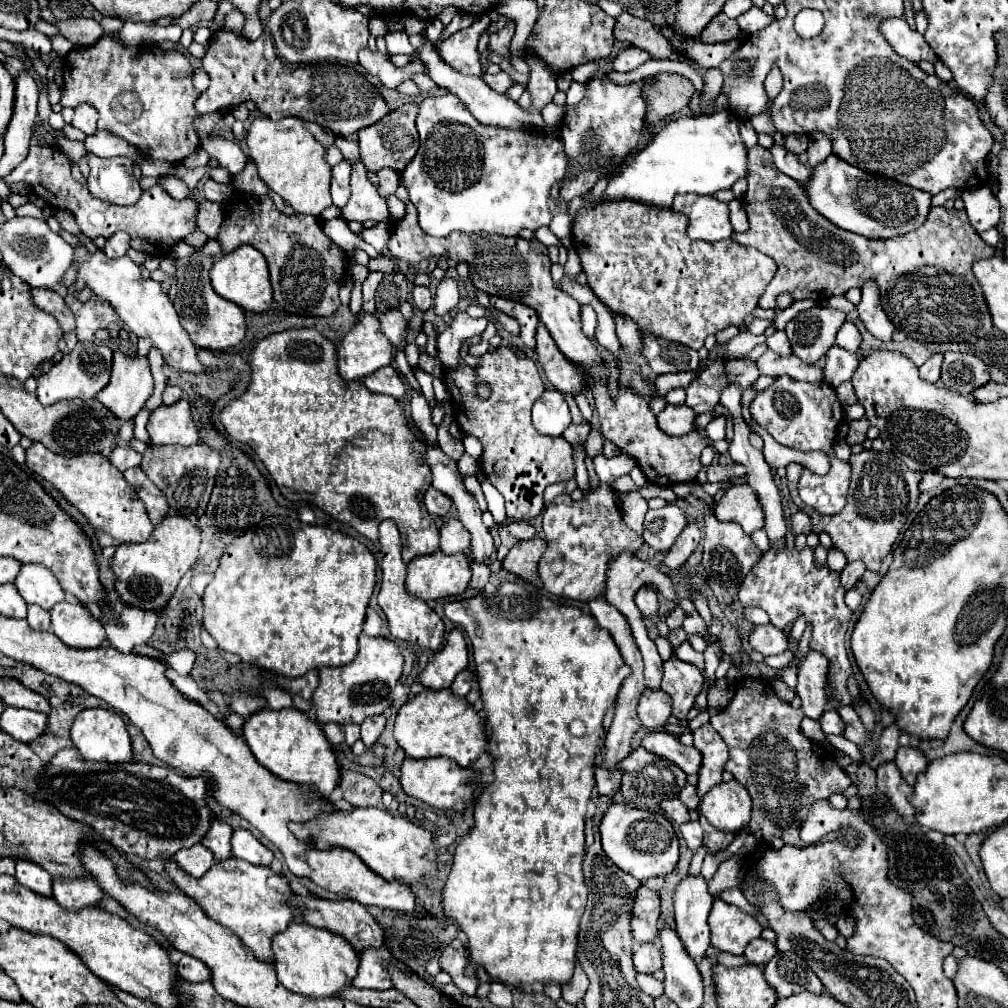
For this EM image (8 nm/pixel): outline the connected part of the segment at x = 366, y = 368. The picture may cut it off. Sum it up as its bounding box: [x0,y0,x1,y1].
[338,314,396,380]

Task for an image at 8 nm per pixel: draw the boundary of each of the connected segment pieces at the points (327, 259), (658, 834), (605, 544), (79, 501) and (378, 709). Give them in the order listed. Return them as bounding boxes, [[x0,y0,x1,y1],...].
[[218,192,344,316],[600,804,678,880],[538,484,644,602],[26,442,154,548],[312,634,404,724]]

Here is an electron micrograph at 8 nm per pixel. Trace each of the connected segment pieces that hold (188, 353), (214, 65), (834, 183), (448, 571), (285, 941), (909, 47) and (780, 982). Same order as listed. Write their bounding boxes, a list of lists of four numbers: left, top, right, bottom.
[[74,248,206,374],[196,30,390,136],[806,154,932,238],[406,554,470,604],[272,922,358,998],[880,18,938,64],[764,952,824,998]]

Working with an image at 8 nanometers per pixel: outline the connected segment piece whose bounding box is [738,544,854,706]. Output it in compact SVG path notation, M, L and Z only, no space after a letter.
M782 544L778 550L770 546L762 562L752 568L752 572L744 578L738 600L742 606L762 608L776 628L786 628L790 622L796 622L800 616L804 616L806 622L812 626L810 648L824 654L830 662L828 684L832 688L832 698L840 704L854 706L854 698L848 692L848 678L854 672L844 646L844 636L852 618L852 610L844 604L844 594L846 590L840 584L840 572L830 572L826 564L818 566L814 560L814 550L810 546L806 546L804 550L796 550L788 544Z

